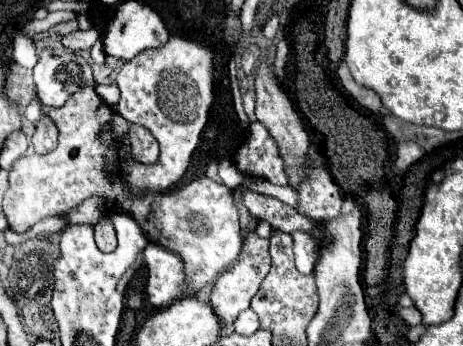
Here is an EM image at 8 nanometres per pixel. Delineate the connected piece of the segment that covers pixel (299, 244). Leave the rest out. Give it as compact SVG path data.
M296 230L292 232L294 238L294 250L296 250L296 268L300 274L312 274L314 266L320 258L320 248L322 248L322 240L316 238L310 232L304 230Z

